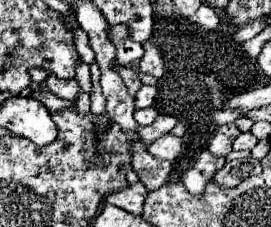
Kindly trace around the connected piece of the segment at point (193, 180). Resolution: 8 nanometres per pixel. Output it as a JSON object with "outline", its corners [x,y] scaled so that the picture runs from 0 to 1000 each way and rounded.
{"outline":[[[745,661],[738,687],[723,696],[716,731],[701,749],[679,758],[672,802],[694,828],[694,846],[708,863],[738,863],[753,855],[753,819],[790,784],[790,767],[834,722],[827,696],[797,696],[782,687],[768,661]]]}

